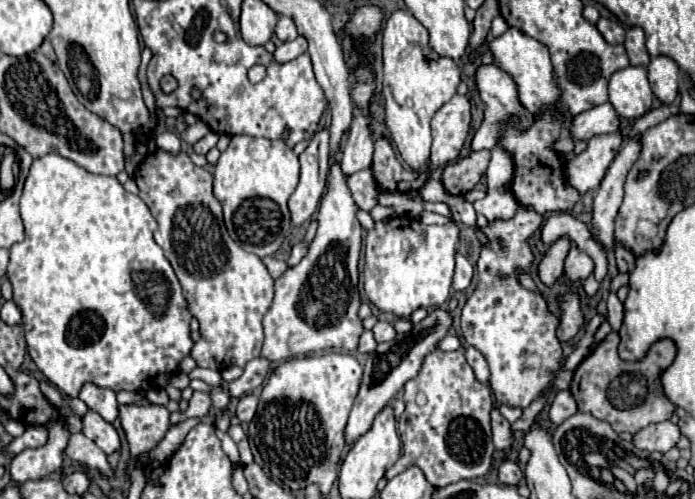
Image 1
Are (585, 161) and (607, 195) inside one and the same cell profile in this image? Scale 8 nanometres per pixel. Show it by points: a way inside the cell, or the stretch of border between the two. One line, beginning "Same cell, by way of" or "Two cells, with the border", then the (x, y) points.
Two cells, with the border (595, 191), (600, 187), (600, 182), (604, 179), (612, 160), (618, 155), (625, 139)

